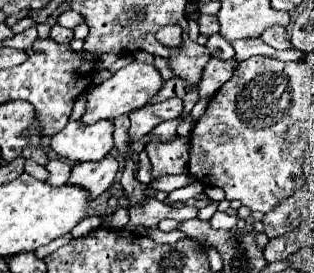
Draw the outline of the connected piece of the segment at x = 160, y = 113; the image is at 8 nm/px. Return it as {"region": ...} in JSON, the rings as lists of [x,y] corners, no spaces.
{"region":[[[169,98],[165,102],[147,104],[129,114],[131,120],[131,140],[137,142],[145,134],[149,134],[155,126],[165,120],[173,120],[183,112],[183,102],[179,98]]]}

